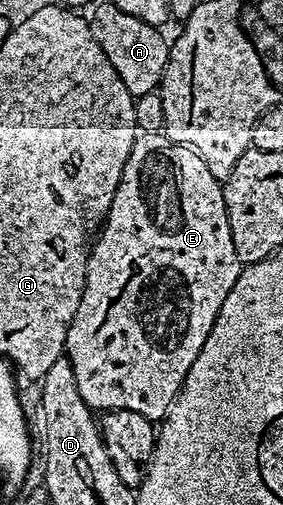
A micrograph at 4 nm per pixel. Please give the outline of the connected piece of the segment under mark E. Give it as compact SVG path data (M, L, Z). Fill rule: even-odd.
M140 133L129 152L129 160L125 160L125 168L121 172L121 180L113 196L113 204L109 208L107 217L103 219L102 227L87 255L87 275L83 295L77 304L77 312L73 316L71 326L67 329L65 357L72 364L76 390L80 393L81 400L95 412L128 410L152 420L163 419L179 394L179 389L183 387L189 368L193 368L193 360L197 360L197 352L201 352L221 312L221 304L225 304L225 296L229 296L233 284L237 284L240 269L237 248L233 248L233 232L229 232L229 216L225 208L223 188L220 179L215 178L213 172L209 172L209 164L205 164L202 156L191 147L168 140L166 133Z

